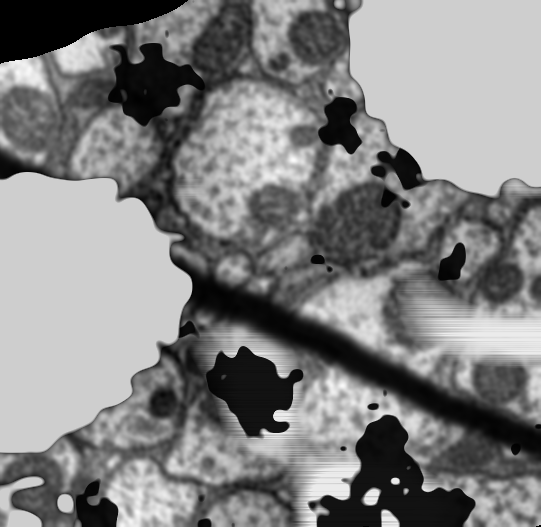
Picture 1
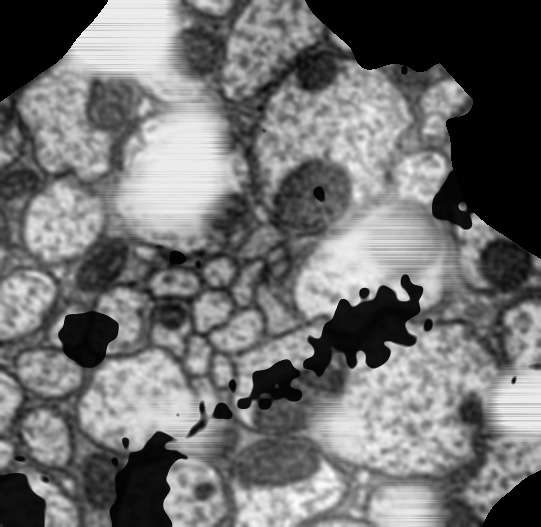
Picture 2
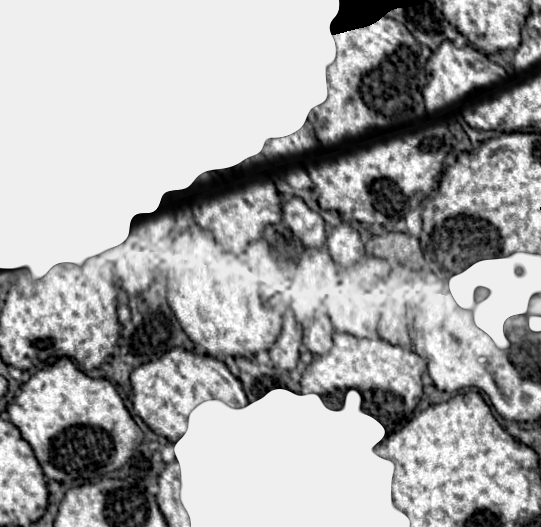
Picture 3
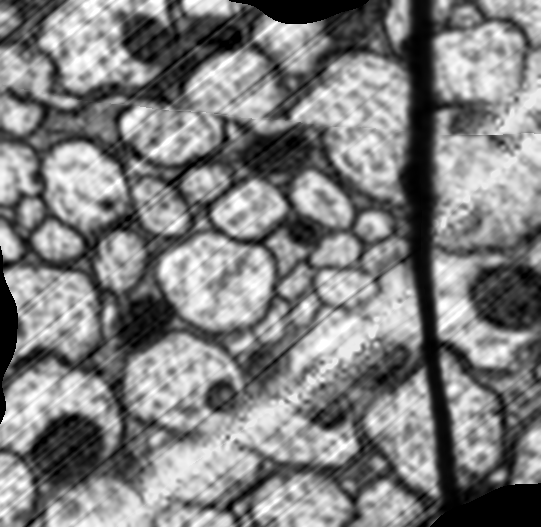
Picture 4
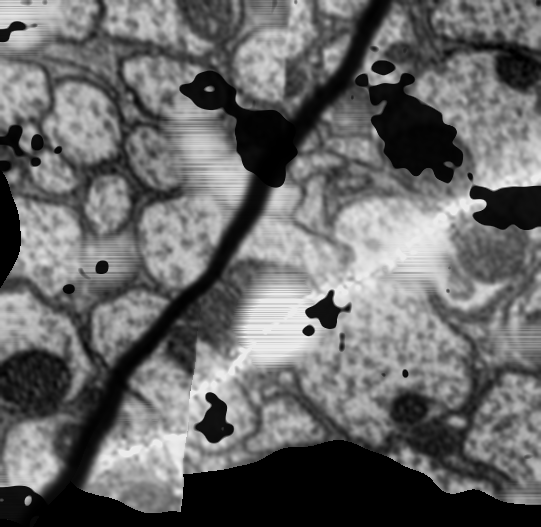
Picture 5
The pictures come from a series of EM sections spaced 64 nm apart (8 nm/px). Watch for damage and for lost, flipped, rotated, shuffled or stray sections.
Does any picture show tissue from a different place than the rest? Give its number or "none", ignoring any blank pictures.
none

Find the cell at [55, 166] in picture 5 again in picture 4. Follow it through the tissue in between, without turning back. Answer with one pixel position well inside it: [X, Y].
[56, 242]

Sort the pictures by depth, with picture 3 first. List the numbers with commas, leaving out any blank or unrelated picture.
3, 5, 2, 1, 4

